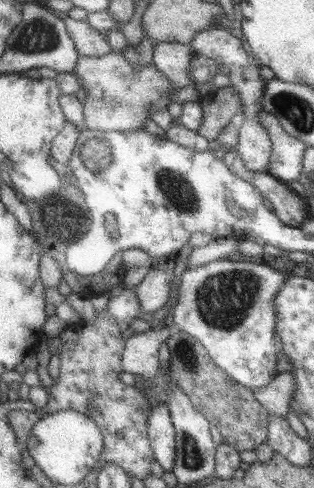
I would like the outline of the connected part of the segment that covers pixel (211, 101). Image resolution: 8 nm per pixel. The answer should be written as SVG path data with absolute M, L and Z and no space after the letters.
M233 87L217 88L213 94L205 95L199 102L203 118L196 132L211 143L230 123L231 117L242 114L241 99Z

